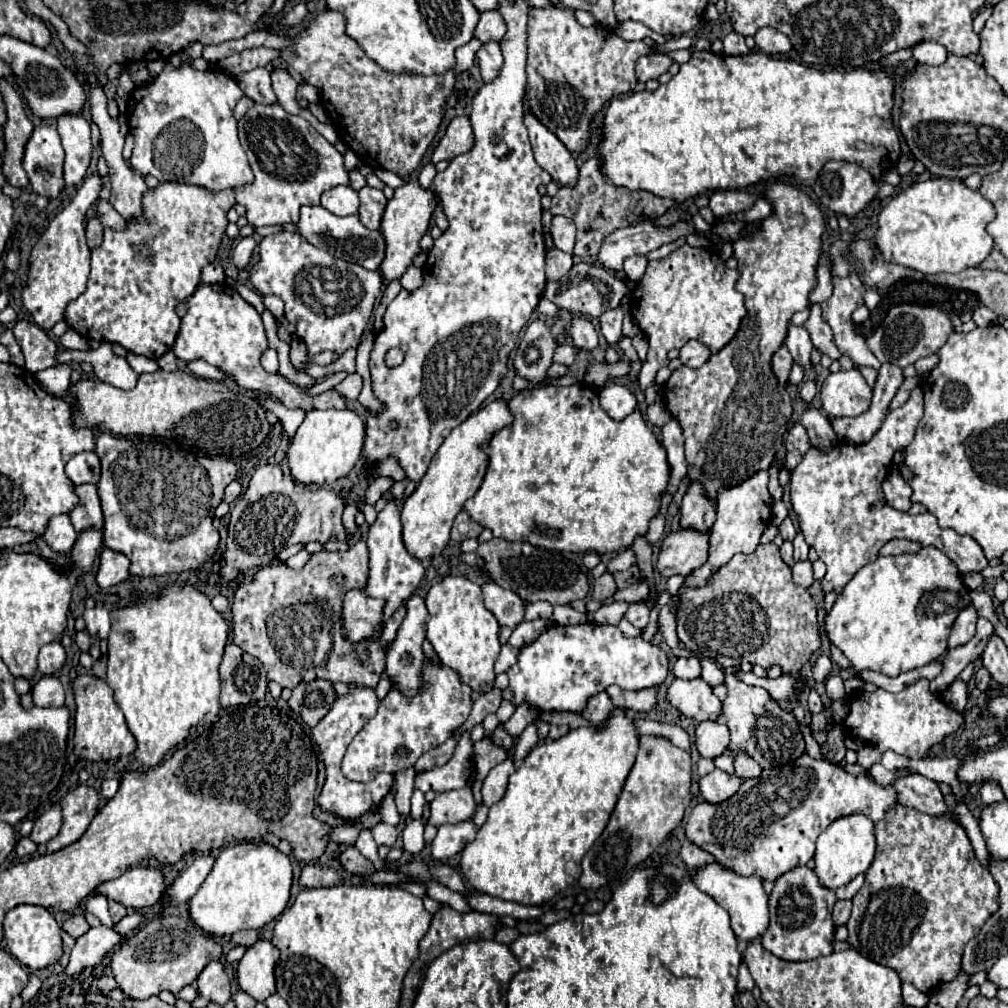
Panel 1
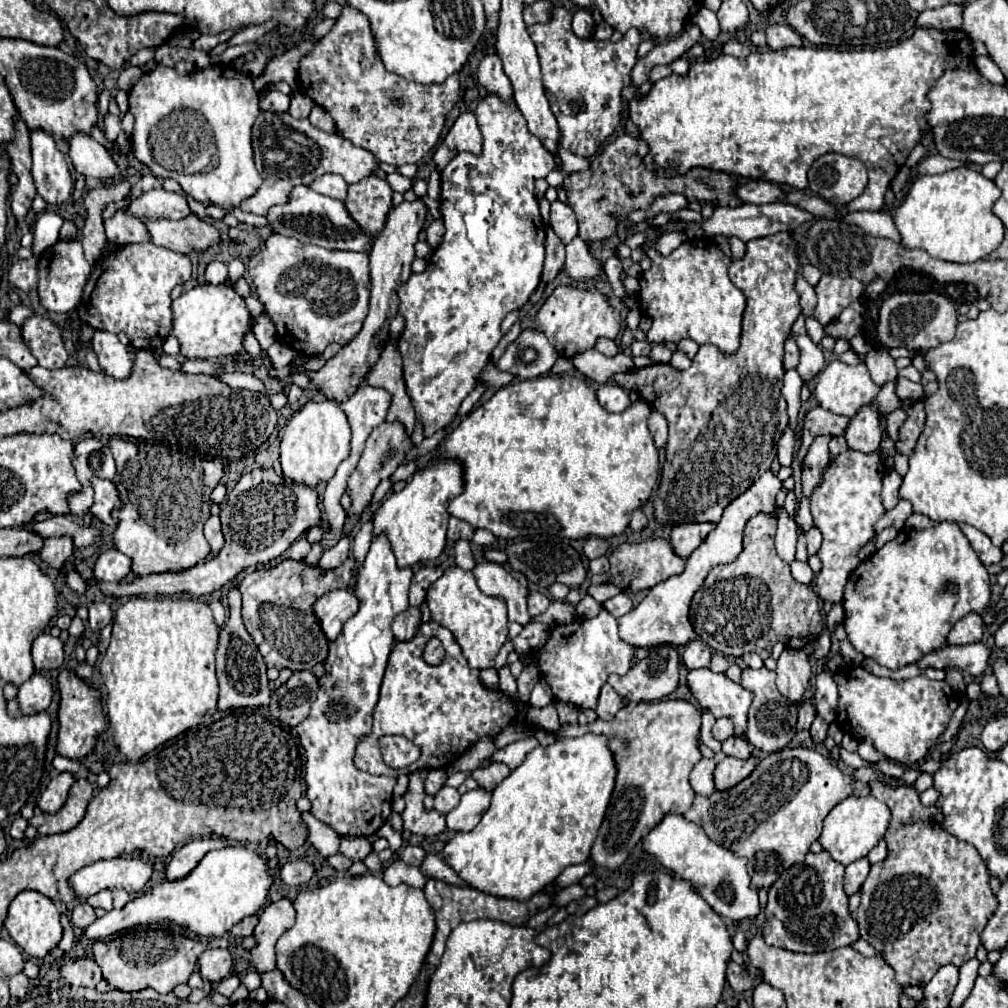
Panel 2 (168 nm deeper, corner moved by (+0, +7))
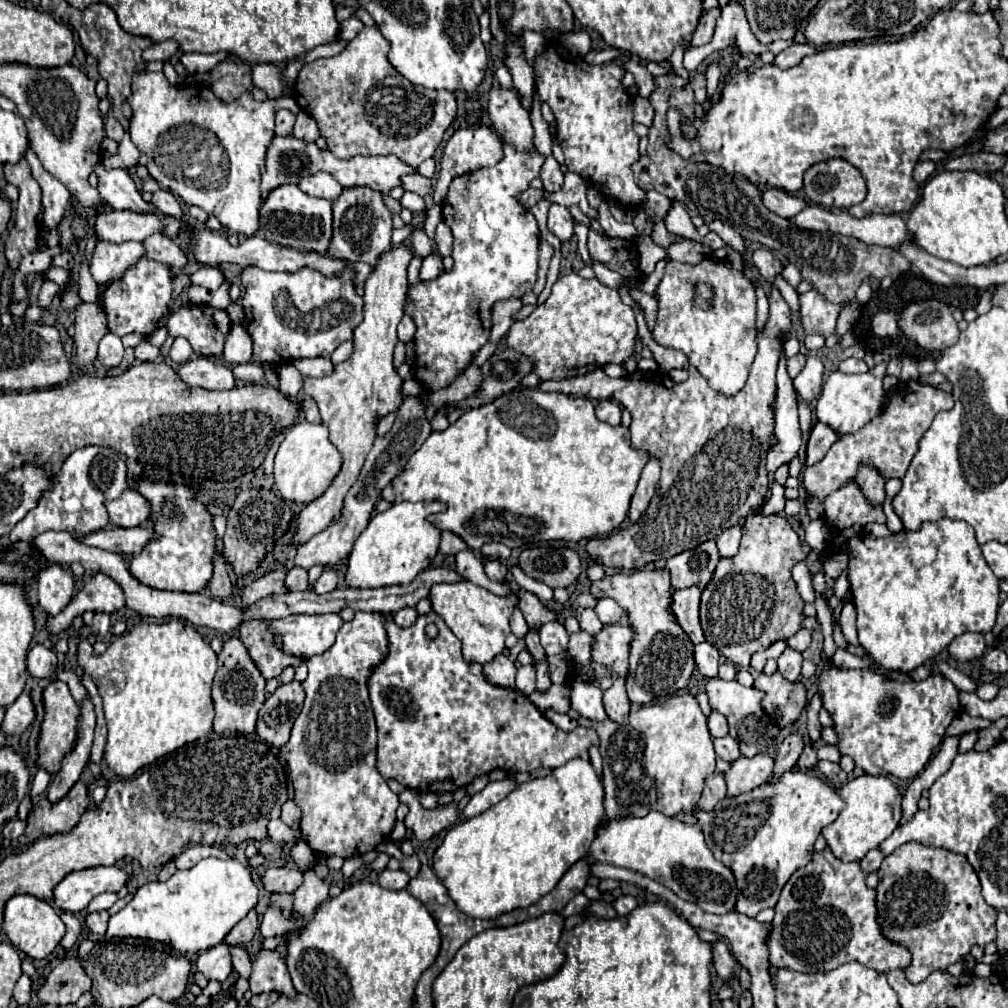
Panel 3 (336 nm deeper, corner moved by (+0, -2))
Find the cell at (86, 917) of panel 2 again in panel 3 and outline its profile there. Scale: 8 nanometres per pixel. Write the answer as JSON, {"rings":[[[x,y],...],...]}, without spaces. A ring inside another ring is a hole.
{"rings":[[[98,911],[98,913],[88,913],[86,915],[86,925],[92,933],[104,935],[106,933],[106,923],[108,923],[108,911]]]}

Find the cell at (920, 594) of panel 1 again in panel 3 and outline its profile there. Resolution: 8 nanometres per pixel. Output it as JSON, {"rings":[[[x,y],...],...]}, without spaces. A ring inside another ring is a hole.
{"rings":[[[940,519],[934,523],[922,523],[920,531],[900,531],[884,539],[872,539],[866,535],[854,537],[846,545],[850,561],[850,591],[858,619],[858,641],[866,647],[866,653],[890,671],[906,671],[920,667],[934,659],[950,641],[966,631],[988,633],[996,623],[998,611],[998,579],[982,557],[976,543],[974,529],[964,521]]]}

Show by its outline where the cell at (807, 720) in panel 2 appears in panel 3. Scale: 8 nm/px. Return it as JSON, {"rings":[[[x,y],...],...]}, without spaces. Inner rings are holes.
{"rings":[[[790,733],[782,745],[778,747],[778,757],[776,757],[776,765],[774,765],[774,781],[788,769],[792,769],[796,763],[798,763],[798,757],[802,753],[802,747],[804,747],[804,741],[798,733]]]}

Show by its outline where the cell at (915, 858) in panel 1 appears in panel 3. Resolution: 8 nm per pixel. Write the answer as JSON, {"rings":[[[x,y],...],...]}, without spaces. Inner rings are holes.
{"rings":[[[904,843],[892,855],[888,855],[878,869],[876,909],[884,939],[890,939],[890,943],[898,943],[910,951],[912,959],[904,969],[904,975],[916,985],[922,983],[930,973],[962,961],[962,955],[970,955],[974,945],[986,947],[988,943],[996,941],[996,909],[984,901],[976,871],[970,867],[964,855],[946,849],[924,847],[922,843]]]}

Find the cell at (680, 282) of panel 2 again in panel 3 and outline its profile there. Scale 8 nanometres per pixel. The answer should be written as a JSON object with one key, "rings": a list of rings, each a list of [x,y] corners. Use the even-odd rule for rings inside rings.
{"rings":[[[706,257],[696,265],[670,259],[654,299],[658,301],[654,341],[662,347],[684,351],[712,389],[736,395],[744,387],[756,355],[756,293],[752,283],[714,257]],[[698,283],[706,283],[714,291],[708,309],[694,307],[694,285]]]}

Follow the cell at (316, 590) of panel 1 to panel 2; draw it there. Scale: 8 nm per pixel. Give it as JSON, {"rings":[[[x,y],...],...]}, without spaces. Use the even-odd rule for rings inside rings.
{"rings":[[[348,558],[340,568],[322,576],[318,566],[296,560],[282,560],[272,568],[256,570],[244,576],[244,580],[238,584],[242,594],[244,626],[264,656],[268,668],[308,670],[316,662],[326,660],[328,640],[312,614],[312,604],[316,598],[328,594],[330,590],[346,588],[350,582],[352,564],[354,560]]]}

